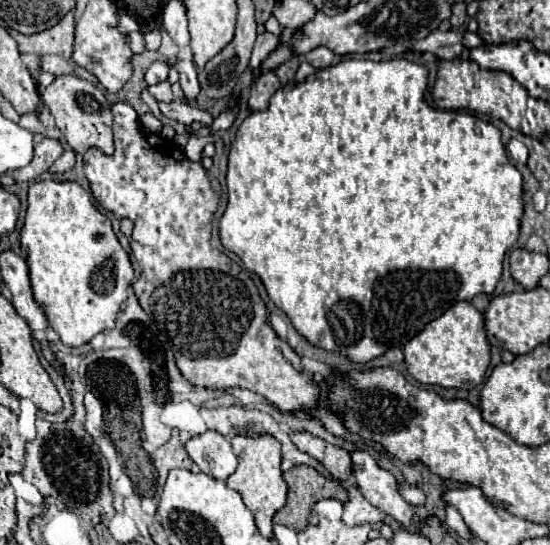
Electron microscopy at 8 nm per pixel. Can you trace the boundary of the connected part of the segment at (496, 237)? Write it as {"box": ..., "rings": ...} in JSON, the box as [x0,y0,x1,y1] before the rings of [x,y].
{"box":[219,58,523,362],"rings":[[[395,58],[387,62],[371,60],[341,60],[335,66],[317,70],[309,78],[293,86],[281,86],[265,112],[251,112],[241,128],[229,152],[229,170],[226,174],[229,204],[219,220],[221,242],[227,250],[235,252],[247,270],[259,274],[269,298],[281,308],[293,326],[311,344],[335,350],[353,362],[369,362],[383,356],[387,348],[403,346],[411,340],[429,320],[441,316],[455,302],[471,300],[473,296],[495,290],[501,278],[503,256],[519,238],[519,222],[523,216],[523,176],[509,162],[501,132],[471,114],[437,110],[425,102],[429,70],[411,60]]]}

